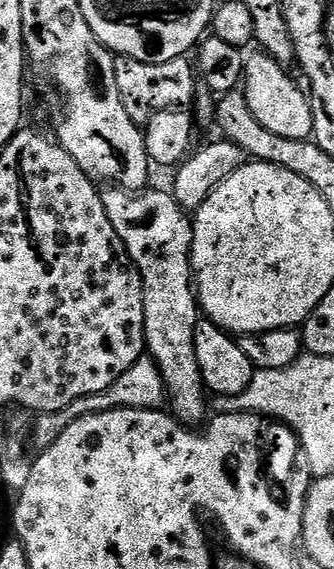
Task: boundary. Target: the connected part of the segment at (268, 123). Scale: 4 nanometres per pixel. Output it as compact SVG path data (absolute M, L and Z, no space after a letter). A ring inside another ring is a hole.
M254 50L246 56L244 73L244 91L248 110L256 114L256 122L264 126L264 130L272 130L272 134L280 134L280 138L308 140L314 135L312 114L314 105L303 85L289 76L287 69L264 51Z

